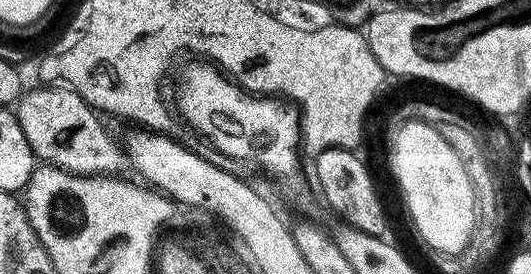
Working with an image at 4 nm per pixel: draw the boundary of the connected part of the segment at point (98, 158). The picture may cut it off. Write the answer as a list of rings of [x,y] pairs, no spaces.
[[[38,86],[24,91],[17,101],[19,125],[25,134],[25,142],[34,150],[43,164],[64,168],[78,176],[106,176],[119,174],[129,161],[126,151],[107,133],[98,120],[96,109],[66,86]]]

